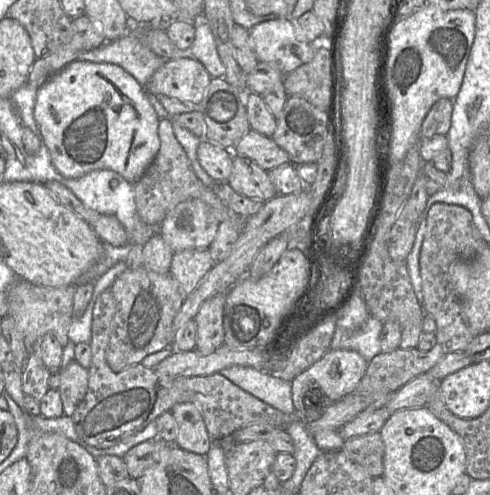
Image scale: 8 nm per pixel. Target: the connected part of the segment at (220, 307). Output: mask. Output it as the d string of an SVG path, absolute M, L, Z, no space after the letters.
M226 292L216 293L208 298L194 317L197 325L195 350L203 354L210 354L224 345L223 319Z

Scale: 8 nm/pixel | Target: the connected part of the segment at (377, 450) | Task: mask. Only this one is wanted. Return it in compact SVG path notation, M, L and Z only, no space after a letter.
M379 433L355 436L344 441L341 451L362 466L372 478L383 477L384 444Z

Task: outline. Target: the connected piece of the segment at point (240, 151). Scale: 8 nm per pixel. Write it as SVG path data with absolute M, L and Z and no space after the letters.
M252 129L238 140L231 151L234 155L250 159L265 171L289 162L287 153L271 137Z

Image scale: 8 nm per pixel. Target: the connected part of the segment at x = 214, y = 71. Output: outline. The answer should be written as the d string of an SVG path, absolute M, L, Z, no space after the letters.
M204 19L192 21L192 24L195 34L189 47L190 56L200 61L212 78L224 78L226 69L218 55L210 25Z

